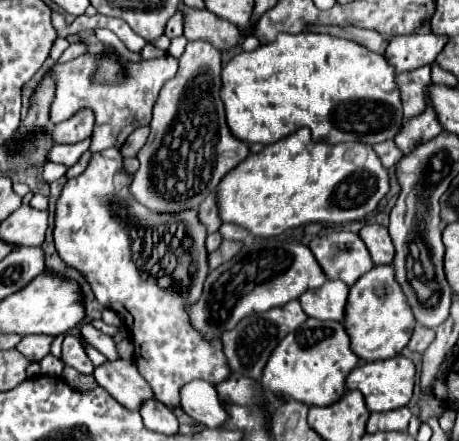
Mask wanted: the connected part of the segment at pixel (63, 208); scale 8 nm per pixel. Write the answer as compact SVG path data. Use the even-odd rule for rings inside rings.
M105 149L105 151L101 151L101 153L97 153L97 155L93 155L91 157L91 161L89 161L89 165L87 165L87 169L81 173L81 175L77 175L77 177L73 177L73 179L69 179L67 183L65 183L65 187L63 187L63 191L61 191L61 195L59 195L59 199L57 199L57 203L55 203L55 229L53 229L53 239L55 239L55 249L57 249L57 253L59 253L59 257L69 265L69 267L73 267L73 269L77 269L85 279L87 279L87 283L91 285L91 289L93 289L93 295L95 295L95 299L103 305L103 307L107 307L107 309L113 309L115 313L119 313L121 315L121 319L123 319L123 325L129 329L129 335L131 335L131 341L133 341L133 345L135 345L135 365L137 365L137 369L139 369L139 373L145 377L145 381L151 385L151 389L153 389L153 393L157 395L157 399L159 401L163 401L167 407L179 407L179 391L181 391L181 387L185 385L185 383L189 383L189 381L193 381L193 379L203 379L203 381L209 381L209 383L213 383L213 385L217 385L219 381L223 381L223 379L227 379L229 377L229 367L227 367L227 359L225 359L225 355L223 355L223 347L221 347L221 341L219 339L213 339L211 343L207 343L191 325L189 325L189 317L187 317L187 313L185 313L185 305L189 305L189 303L195 303L199 297L201 297L201 291L203 291L203 281L205 281L205 277L207 277L207 273L209 273L209 269L207 269L207 251L205 251L205 237L207 237L207 233L205 233L205 227L199 223L199 219L197 219L197 211L183 211L183 213L177 213L177 215L157 215L157 213L151 213L149 209L145 209L145 207L141 207L137 201L133 201L133 197L129 195L129 183L131 183L131 175L127 175L125 171L123 171L123 157L121 157L121 153L119 153L119 149ZM183 253L187 253L187 255L191 255L189 257L189 269L175 269L175 261L183 255Z

